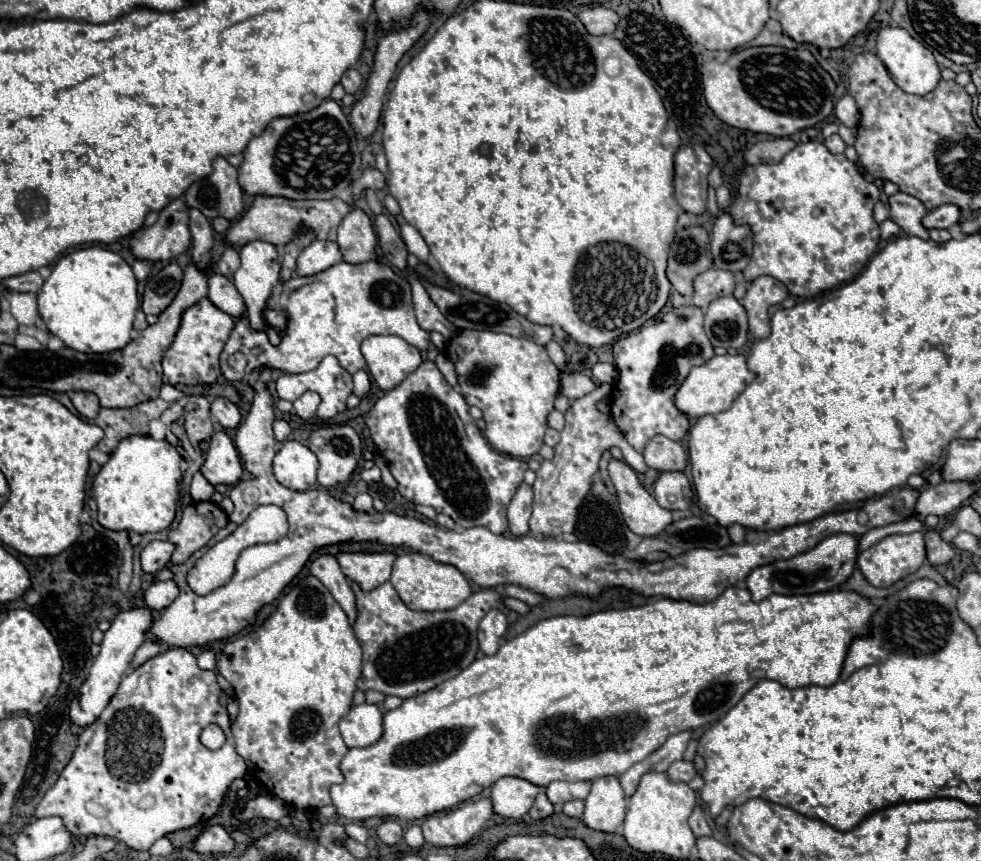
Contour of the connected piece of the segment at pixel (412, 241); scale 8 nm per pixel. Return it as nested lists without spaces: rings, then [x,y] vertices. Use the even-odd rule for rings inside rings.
[[[396,214],[394,216],[396,218],[396,222],[398,222],[398,226],[400,226],[400,234],[402,234],[402,238],[404,238],[404,242],[406,242],[406,246],[408,246],[408,250],[414,254],[414,256],[418,256],[422,262],[426,262],[428,260],[428,246],[426,246],[426,242],[422,240],[422,236],[418,234],[418,230],[414,228],[414,226],[410,226],[400,214]]]

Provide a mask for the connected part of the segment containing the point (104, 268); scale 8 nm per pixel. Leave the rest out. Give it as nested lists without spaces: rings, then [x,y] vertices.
[[[93,244],[64,254],[52,268],[50,278],[38,292],[38,308],[48,330],[78,352],[114,352],[130,342],[130,330],[138,310],[138,284],[124,258],[102,245]]]

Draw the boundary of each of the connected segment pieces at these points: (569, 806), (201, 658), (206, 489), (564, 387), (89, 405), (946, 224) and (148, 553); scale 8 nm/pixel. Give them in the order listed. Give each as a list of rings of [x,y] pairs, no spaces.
[[[568,800],[562,810],[564,810],[564,814],[568,814],[568,816],[580,818],[582,812],[584,812],[584,800]]]
[[[204,648],[204,650],[198,654],[198,666],[200,666],[202,670],[216,670],[216,656],[214,656],[214,650]]]
[[[196,474],[194,480],[192,480],[192,486],[190,486],[192,500],[194,502],[204,502],[204,500],[210,500],[212,494],[214,494],[214,486],[202,474]]]
[[[562,372],[560,374],[560,394],[564,394],[566,398],[572,398],[572,400],[582,398],[588,392],[592,392],[594,388],[596,388],[596,384],[586,374],[580,374],[580,372],[574,372],[574,374]]]
[[[76,392],[72,396],[72,404],[76,406],[76,410],[86,416],[86,418],[96,418],[100,404],[98,404],[98,396],[92,392]]]
[[[954,204],[938,206],[926,214],[926,228],[950,228],[960,218],[960,208]]]
[[[150,542],[142,554],[140,554],[140,560],[142,560],[142,570],[144,572],[158,572],[162,570],[164,566],[170,564],[170,556],[174,552],[174,544],[172,542]]]

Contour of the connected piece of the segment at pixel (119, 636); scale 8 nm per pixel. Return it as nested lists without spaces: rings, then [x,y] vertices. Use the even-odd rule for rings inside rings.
[[[146,606],[144,608],[130,608],[130,610],[116,614],[116,618],[112,620],[112,626],[108,628],[108,632],[104,634],[104,640],[100,644],[102,650],[96,656],[96,660],[90,668],[90,674],[80,688],[80,696],[74,698],[70,704],[70,720],[74,724],[84,728],[100,716],[100,712],[106,708],[106,704],[114,696],[122,676],[130,670],[132,660],[134,660],[134,652],[144,644],[150,626],[152,626],[152,610]]]

